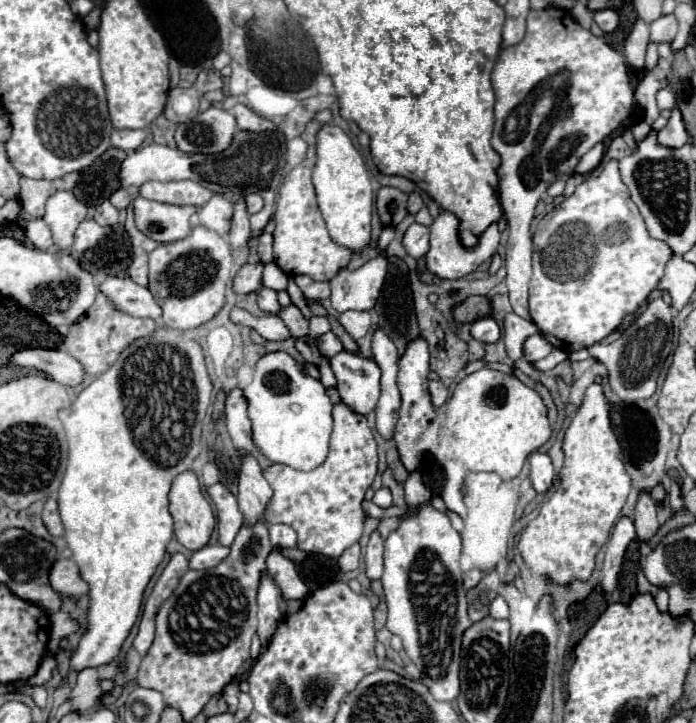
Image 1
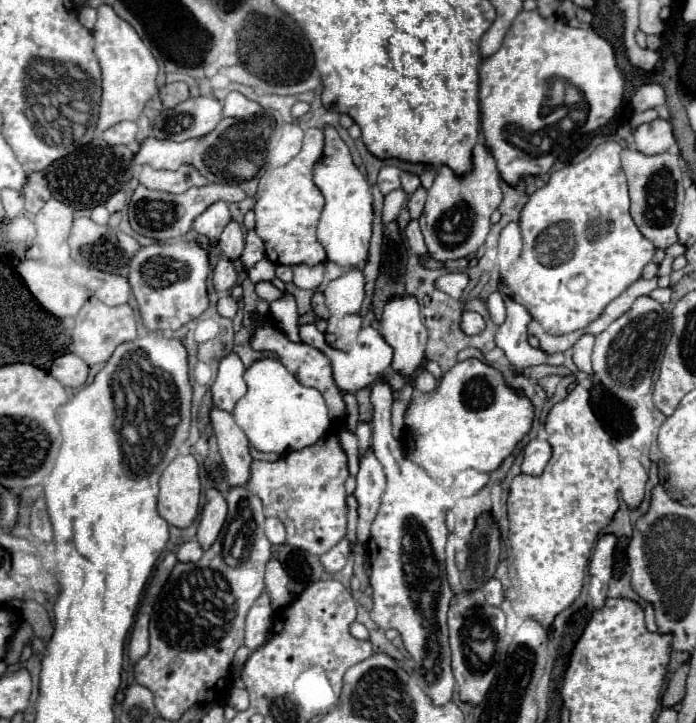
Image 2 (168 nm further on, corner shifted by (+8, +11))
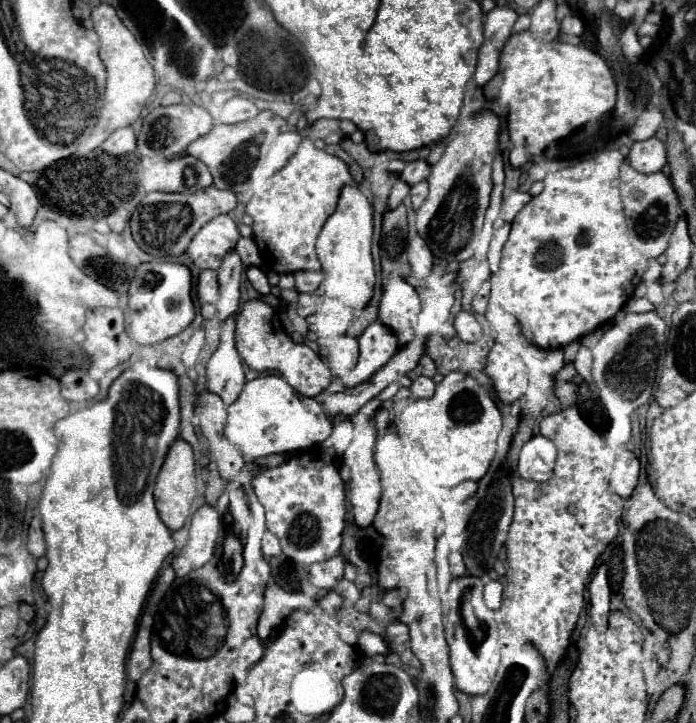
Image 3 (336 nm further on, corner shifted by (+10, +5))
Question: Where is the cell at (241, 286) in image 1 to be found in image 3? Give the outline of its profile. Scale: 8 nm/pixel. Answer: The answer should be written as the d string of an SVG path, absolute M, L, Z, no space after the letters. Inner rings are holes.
M202 270L200 284L198 284L198 296L202 302L216 302L216 298L220 298L220 284L218 284L216 270Z

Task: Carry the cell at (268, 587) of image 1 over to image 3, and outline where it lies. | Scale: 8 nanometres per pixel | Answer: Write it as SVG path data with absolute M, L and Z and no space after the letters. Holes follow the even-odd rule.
M258 634L248 636L248 638L244 640L244 644L240 646L240 654L242 654L250 664L256 662L256 660L260 660L262 652L264 652L264 640L262 640Z

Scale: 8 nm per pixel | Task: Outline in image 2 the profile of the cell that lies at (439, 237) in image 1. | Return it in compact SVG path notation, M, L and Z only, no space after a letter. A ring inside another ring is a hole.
M484 144L474 146L472 170L468 174L458 176L448 166L438 166L434 184L428 190L424 212L418 220L430 256L444 262L474 254L484 244L490 230L490 216L500 202L500 174L494 156L490 156L490 150Z

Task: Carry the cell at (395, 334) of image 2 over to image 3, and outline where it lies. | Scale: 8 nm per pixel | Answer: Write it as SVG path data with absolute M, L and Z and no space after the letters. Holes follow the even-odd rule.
M392 276L378 304L378 322L398 338L400 346L408 346L416 338L414 324L418 314L420 298L416 290L400 276Z

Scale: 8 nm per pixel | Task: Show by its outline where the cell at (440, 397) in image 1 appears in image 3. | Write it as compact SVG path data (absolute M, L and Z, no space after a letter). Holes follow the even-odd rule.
M418 376L414 382L412 382L412 394L416 396L416 398L430 398L432 394L434 394L434 382L432 382L432 378L428 378L428 376Z

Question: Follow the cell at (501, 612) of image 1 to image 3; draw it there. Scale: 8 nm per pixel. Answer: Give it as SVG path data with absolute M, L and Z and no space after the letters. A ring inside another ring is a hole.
M488 580L486 582L486 590L484 590L484 598L488 608L498 610L502 604L502 594L504 594L504 586L498 580Z

